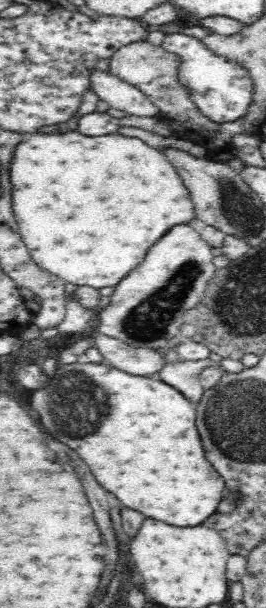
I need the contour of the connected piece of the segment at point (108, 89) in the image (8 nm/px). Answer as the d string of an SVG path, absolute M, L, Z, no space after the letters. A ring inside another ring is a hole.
M97 68L90 72L89 80L90 89L100 100L106 101L110 108L126 111L128 115L159 118L158 106L155 106L150 98L136 86L122 81L110 72L99 71Z

